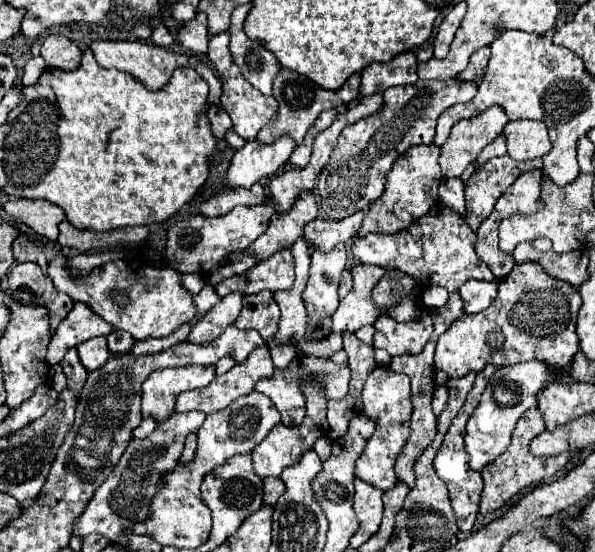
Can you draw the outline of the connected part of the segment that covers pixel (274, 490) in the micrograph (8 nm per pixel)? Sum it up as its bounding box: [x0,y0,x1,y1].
[264,477,286,505]

